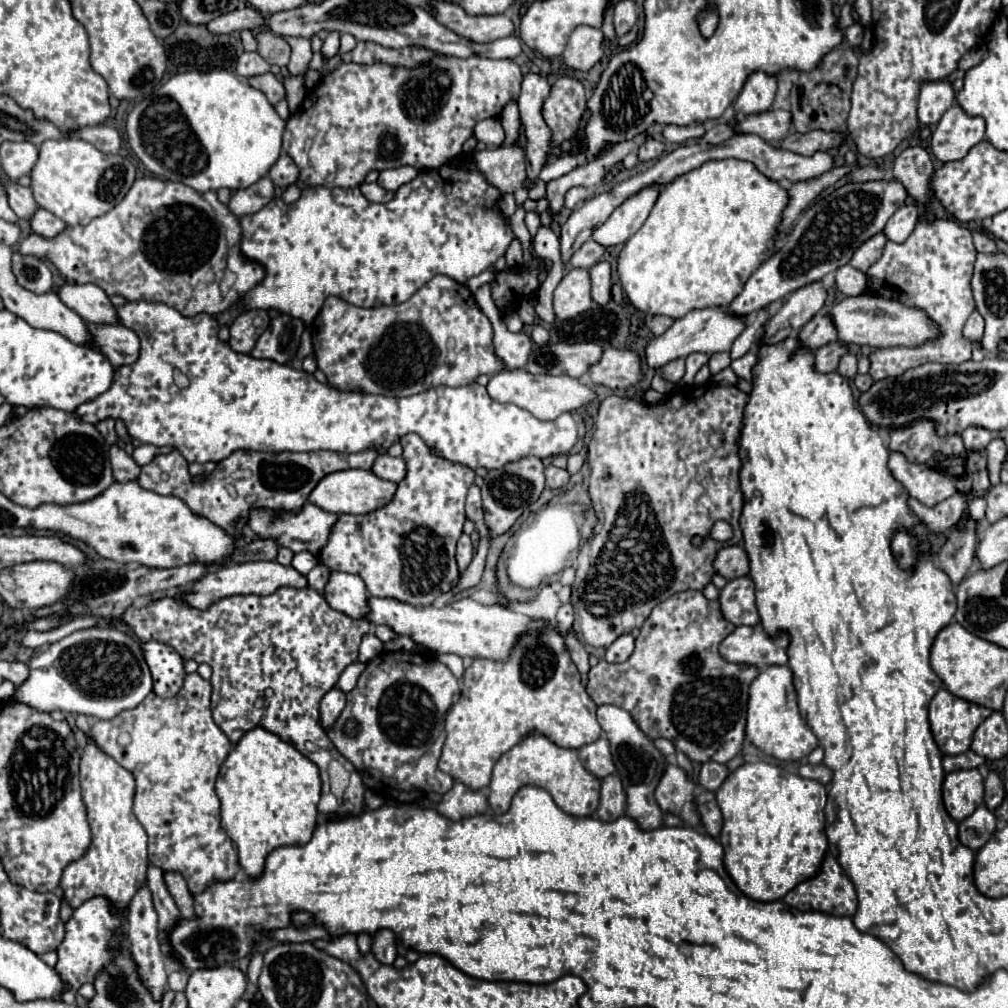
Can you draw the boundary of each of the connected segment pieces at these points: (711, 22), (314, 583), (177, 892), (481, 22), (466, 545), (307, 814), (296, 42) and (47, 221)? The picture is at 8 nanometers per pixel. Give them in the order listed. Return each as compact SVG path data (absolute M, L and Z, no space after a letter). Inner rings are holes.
M705 9L699 17L699 29L705 37L711 37L711 33L715 31L717 27L717 13L713 9Z
M319 563L315 569L311 569L311 571L307 573L307 585L309 585L311 589L319 591L319 593L323 593L323 587L325 587L327 579L329 579L329 569L327 569L323 563Z
M165 873L163 881L167 883L167 891L171 893L171 897L175 899L181 917L183 919L195 919L195 911L193 911L193 895L190 893L187 883L179 873Z
M431 1L435 7L435 19L455 31L457 35L475 41L475 43L489 43L501 37L509 37L515 31L515 25L505 15L467 15L459 5L445 3L445 1Z
M463 533L459 543L457 543L457 565L459 565L459 571L467 569L467 565L471 563L471 557L473 557L473 545L471 545L469 535Z
M255 727L243 735L223 763L217 779L221 799L221 827L233 839L239 865L247 877L259 879L267 855L285 845L309 843L317 827L317 803L321 793L319 769L281 737Z
M283 37L283 39L287 39L287 43L291 45L291 61L287 65L289 75L299 77L307 69L309 61L313 57L311 43L307 39L299 39L299 37Z
M41 207L35 211L35 215L31 215L29 225L31 225L31 229L33 229L35 233L45 235L45 237L55 237L57 233L65 231L65 227L67 227L59 217L51 215L49 211L45 211L45 209L41 209Z

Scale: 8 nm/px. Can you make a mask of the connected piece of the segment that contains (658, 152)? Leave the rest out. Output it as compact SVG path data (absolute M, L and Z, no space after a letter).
M649 139L647 143L643 143L639 147L639 161L651 161L651 159L657 159L661 157L665 151L665 145L663 141L657 141L657 139Z

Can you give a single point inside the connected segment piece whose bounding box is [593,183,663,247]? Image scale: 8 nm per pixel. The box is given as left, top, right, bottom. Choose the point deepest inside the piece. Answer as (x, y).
(631, 214)

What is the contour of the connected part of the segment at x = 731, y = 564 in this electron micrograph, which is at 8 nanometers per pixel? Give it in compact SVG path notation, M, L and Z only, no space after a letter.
M729 545L717 551L715 557L715 573L719 573L725 579L737 579L749 573L749 559L747 553L743 551L743 547L739 545Z

